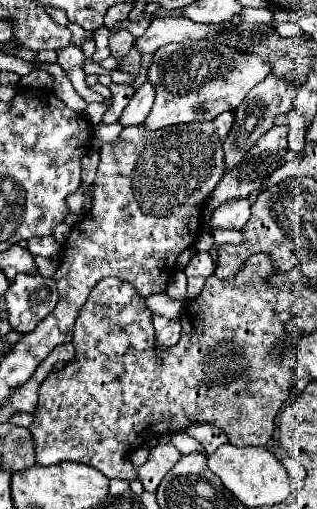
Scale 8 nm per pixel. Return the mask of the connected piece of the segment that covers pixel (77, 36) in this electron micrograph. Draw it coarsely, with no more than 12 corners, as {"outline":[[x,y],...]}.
{"outline":[[69,23],[71,45],[81,45],[93,33],[83,31],[75,23]]}

